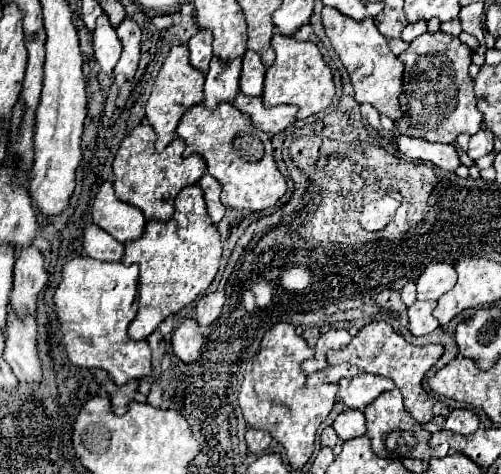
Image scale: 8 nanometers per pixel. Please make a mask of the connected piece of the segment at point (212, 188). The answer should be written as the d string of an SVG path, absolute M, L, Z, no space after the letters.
M140 124L136 126L120 144L120 150L116 152L114 158L114 190L116 196L132 206L138 206L146 220L158 220L158 222L166 222L172 218L174 214L174 198L178 196L180 188L190 186L190 184L198 184L204 190L204 200L208 206L208 216L212 218L214 224L218 224L224 218L224 204L220 202L220 184L214 176L206 174L206 160L198 154L190 154L184 156L184 140L174 138L170 142L170 146L166 146L164 152L156 152L154 150L154 128L150 124Z

